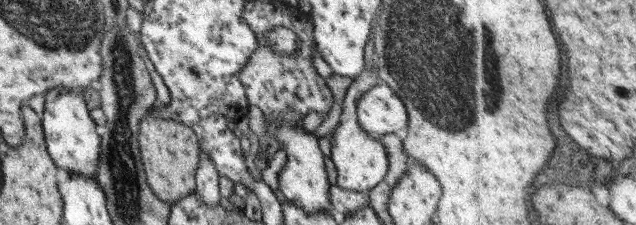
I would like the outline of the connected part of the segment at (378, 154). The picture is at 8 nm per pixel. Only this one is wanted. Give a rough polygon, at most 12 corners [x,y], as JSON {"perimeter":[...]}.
{"perimeter":[[377,69],[352,79],[327,136],[336,185],[367,193],[387,173],[383,143],[363,131],[356,103]]}

